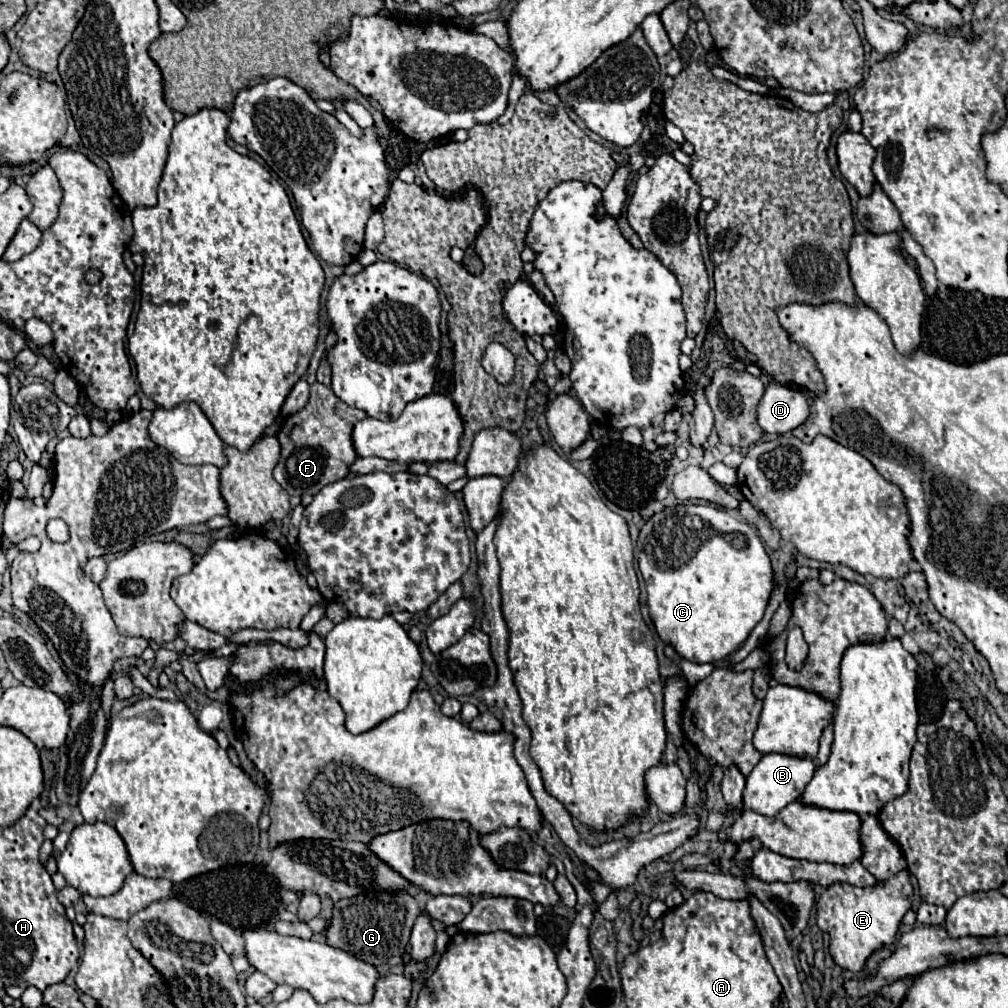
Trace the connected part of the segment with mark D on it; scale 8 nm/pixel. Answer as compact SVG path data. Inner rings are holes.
M772 383L758 405L758 425L764 433L788 433L808 417L806 397L790 387Z

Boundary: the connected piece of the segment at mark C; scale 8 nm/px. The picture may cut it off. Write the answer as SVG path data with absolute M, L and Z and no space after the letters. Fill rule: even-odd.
M676 505L648 519L638 537L638 569L646 583L648 611L656 633L692 663L712 663L734 653L764 617L772 593L772 565L758 529L728 509L712 505Z

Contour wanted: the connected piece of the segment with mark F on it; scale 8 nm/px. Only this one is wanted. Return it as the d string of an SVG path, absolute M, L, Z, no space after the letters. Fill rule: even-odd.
M314 383L310 387L310 401L306 403L306 407L290 415L278 433L282 451L274 467L274 479L292 497L316 495L322 487L344 479L348 475L346 469L358 459L352 445L352 429L354 423L364 417L364 411L354 409L334 397L330 387Z

